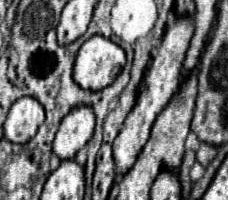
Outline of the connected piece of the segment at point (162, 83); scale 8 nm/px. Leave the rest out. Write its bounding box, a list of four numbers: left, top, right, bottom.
[112,17,194,175]

